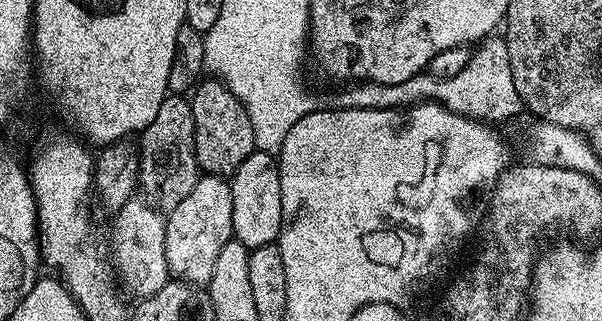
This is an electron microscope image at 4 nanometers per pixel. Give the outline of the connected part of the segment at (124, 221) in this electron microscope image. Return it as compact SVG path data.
M130 198L120 205L117 221L113 224L113 252L111 248L111 264L116 275L137 295L144 298L163 290L171 277L167 258L165 257L165 222L161 216L145 200Z

